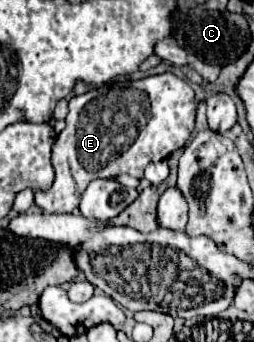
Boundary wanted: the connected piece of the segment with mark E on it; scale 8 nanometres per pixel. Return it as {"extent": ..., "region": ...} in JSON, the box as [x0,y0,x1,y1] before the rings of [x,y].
{"extent":[35,72,197,214],"region":[[[165,72],[157,76],[149,76],[145,80],[135,80],[127,84],[115,82],[101,88],[93,88],[81,96],[73,96],[69,100],[69,114],[65,118],[67,126],[59,134],[57,142],[53,144],[53,168],[55,168],[55,182],[49,190],[35,192],[35,204],[45,212],[65,214],[79,206],[81,194],[87,184],[95,178],[111,178],[115,174],[131,174],[133,178],[141,180],[143,170],[155,158],[167,158],[177,148],[185,146],[197,116],[197,102],[195,92],[183,78]]]}

